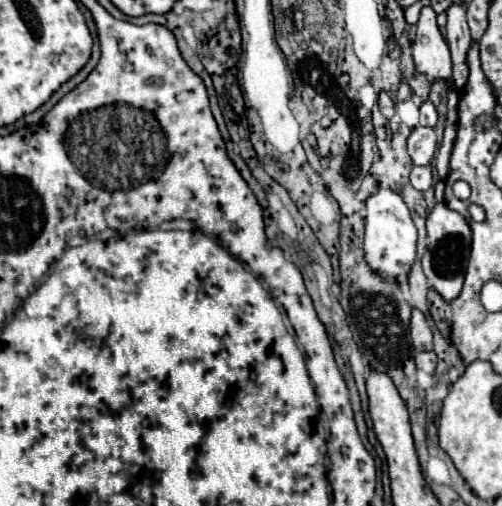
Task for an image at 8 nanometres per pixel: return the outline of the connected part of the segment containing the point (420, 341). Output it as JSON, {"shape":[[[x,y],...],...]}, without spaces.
{"shape":[[[412,310],[410,334],[412,334],[412,344],[418,352],[420,350],[432,350],[432,330],[430,330],[426,316],[420,310]]]}

